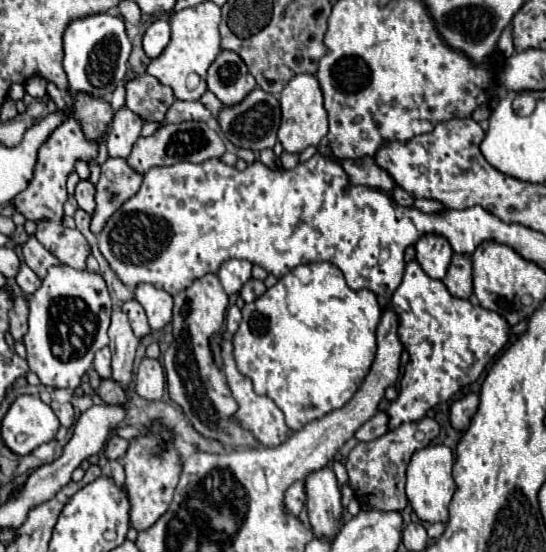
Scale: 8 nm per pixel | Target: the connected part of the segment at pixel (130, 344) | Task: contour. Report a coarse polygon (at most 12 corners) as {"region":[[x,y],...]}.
{"region":[[113,306],[113,380],[129,392],[139,340]]}

